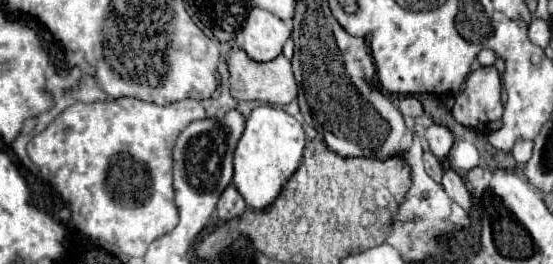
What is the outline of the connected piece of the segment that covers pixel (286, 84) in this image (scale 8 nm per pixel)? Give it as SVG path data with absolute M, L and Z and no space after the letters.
M241 46L231 48L227 54L227 66L231 74L231 96L237 100L259 100L269 104L289 104L297 96L297 84L293 78L291 62L279 54L275 60L267 64L259 64L257 60L251 60Z

